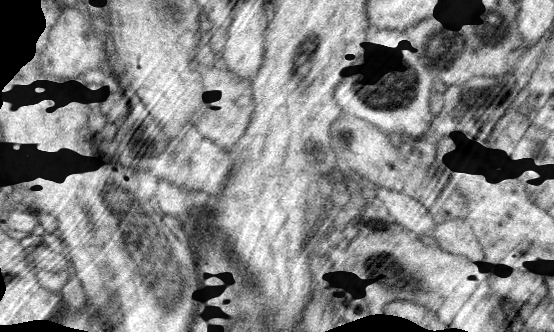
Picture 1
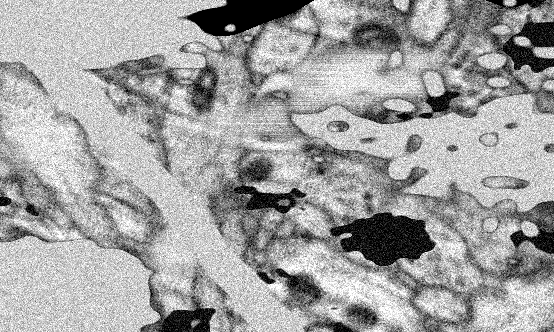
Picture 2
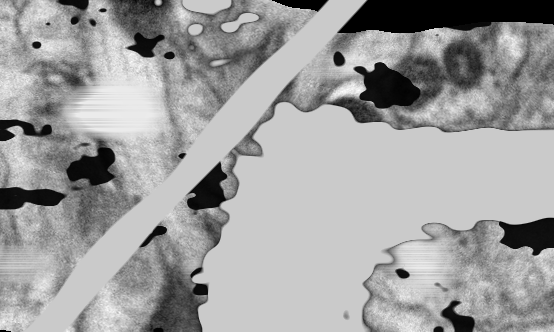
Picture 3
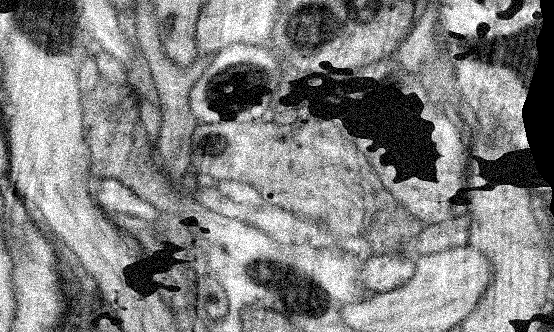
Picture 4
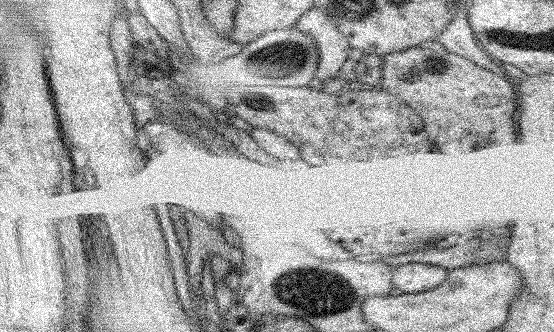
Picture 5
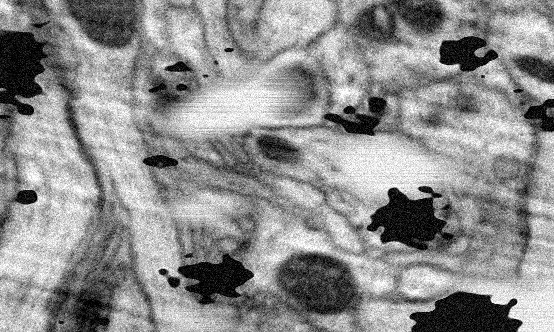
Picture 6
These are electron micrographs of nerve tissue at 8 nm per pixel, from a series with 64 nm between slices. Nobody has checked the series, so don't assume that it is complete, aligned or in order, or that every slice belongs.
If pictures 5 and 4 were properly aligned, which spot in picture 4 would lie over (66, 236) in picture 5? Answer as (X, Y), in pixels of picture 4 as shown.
(27, 257)

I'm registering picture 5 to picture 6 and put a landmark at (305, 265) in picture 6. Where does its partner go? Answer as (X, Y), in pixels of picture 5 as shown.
(294, 277)

